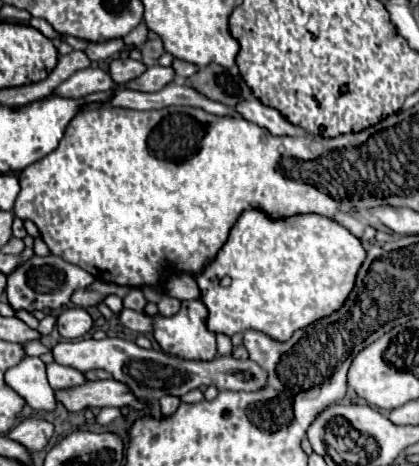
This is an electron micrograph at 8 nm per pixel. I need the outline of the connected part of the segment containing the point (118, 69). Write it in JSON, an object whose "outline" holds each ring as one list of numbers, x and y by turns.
{"outline":[[118,58,118,60,112,60,112,64,110,64,110,76,116,84,126,84,126,82,138,78,144,70,146,70,146,66,132,58,126,58,126,60]]}

